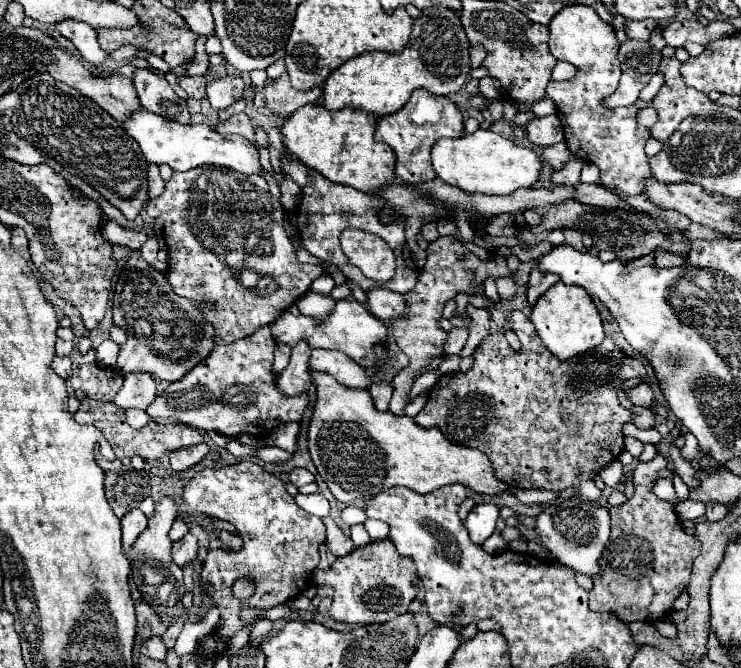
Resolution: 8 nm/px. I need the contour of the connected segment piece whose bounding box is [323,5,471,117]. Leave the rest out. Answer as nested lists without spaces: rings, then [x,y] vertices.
[[[435,5],[421,11],[421,17],[413,27],[411,41],[403,53],[389,55],[371,51],[335,69],[323,85],[323,107],[329,111],[353,107],[385,117],[399,111],[415,89],[427,89],[433,95],[457,93],[465,85],[469,73],[469,41],[463,25],[451,9]]]

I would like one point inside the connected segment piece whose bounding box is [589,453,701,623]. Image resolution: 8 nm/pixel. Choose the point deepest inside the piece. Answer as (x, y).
(646, 565)

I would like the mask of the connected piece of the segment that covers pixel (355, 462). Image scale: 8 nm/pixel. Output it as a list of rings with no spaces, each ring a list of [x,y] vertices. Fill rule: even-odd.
[[[311,371],[313,381],[317,383],[317,403],[313,411],[313,419],[309,423],[309,453],[311,459],[331,489],[333,497],[341,503],[353,503],[355,499],[371,499],[377,493],[401,485],[415,493],[431,493],[443,485],[465,485],[481,495],[501,495],[509,487],[499,481],[493,473],[491,461],[483,451],[475,451],[471,447],[459,447],[443,437],[439,429],[421,429],[413,419],[395,417],[391,411],[379,413],[373,405],[373,399],[367,389],[351,389],[337,383],[331,375]]]

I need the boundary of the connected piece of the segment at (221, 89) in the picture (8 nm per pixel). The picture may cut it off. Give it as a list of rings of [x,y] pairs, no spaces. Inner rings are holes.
[[[231,73],[231,75],[209,81],[205,89],[205,97],[213,109],[227,109],[231,103],[241,99],[243,87],[245,87],[243,77]]]

